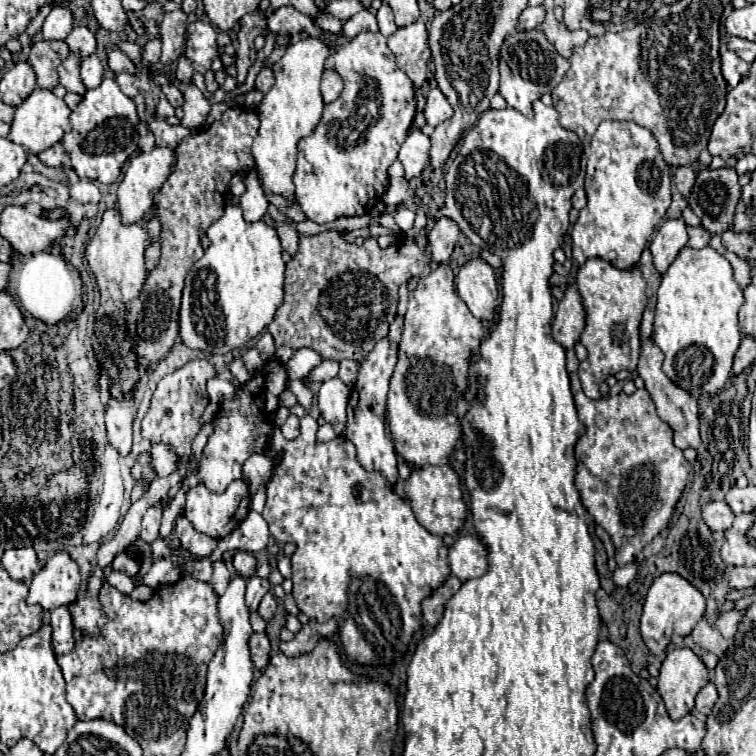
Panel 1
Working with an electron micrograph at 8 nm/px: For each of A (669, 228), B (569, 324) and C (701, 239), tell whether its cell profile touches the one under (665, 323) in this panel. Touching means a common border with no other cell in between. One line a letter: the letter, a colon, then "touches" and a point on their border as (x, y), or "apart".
A: touches (674, 259)
B: apart
C: touches (697, 248)

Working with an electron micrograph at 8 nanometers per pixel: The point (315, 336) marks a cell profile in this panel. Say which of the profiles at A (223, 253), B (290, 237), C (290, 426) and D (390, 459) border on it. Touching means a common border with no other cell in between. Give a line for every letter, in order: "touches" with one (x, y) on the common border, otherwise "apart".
A: touches (282, 297)
B: touches (297, 246)
C: apart
D: touches (381, 338)

